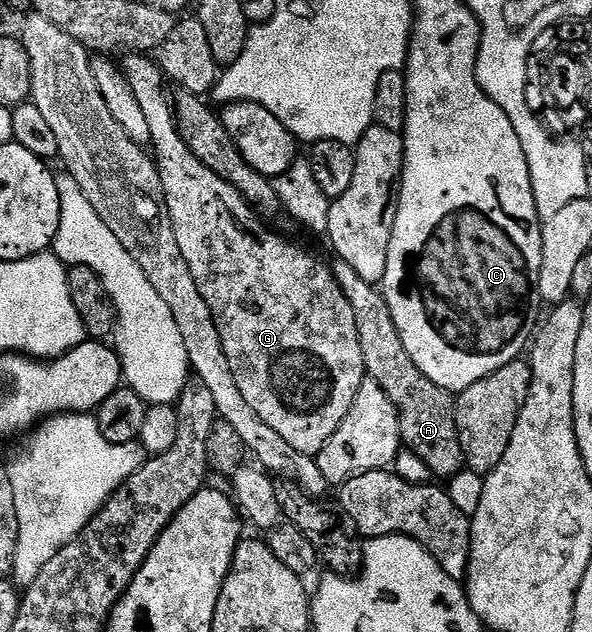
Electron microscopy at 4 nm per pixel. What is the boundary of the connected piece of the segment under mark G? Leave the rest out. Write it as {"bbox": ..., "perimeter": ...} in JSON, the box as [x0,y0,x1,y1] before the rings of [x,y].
{"bbox":[122,53,367,456],"perimeter":[[[127,53],[122,58],[123,75],[133,89],[133,97],[137,97],[137,105],[145,109],[151,134],[149,147],[161,177],[161,189],[173,221],[177,246],[181,249],[181,257],[185,257],[185,265],[189,265],[189,273],[193,273],[193,281],[197,281],[201,297],[205,297],[205,305],[209,305],[209,313],[213,313],[225,357],[229,357],[229,366],[237,380],[237,389],[241,389],[253,413],[288,445],[293,445],[297,453],[318,456],[333,433],[337,433],[341,421],[345,421],[345,413],[349,413],[349,405],[353,405],[353,397],[357,397],[357,389],[361,389],[361,381],[367,375],[353,305],[345,301],[345,293],[341,293],[341,285],[337,285],[326,262],[323,264],[317,256],[270,231],[267,228],[270,226],[259,218],[233,185],[197,161],[175,124],[175,108],[169,91],[167,95],[163,88],[165,76],[158,62],[143,53]]]}

